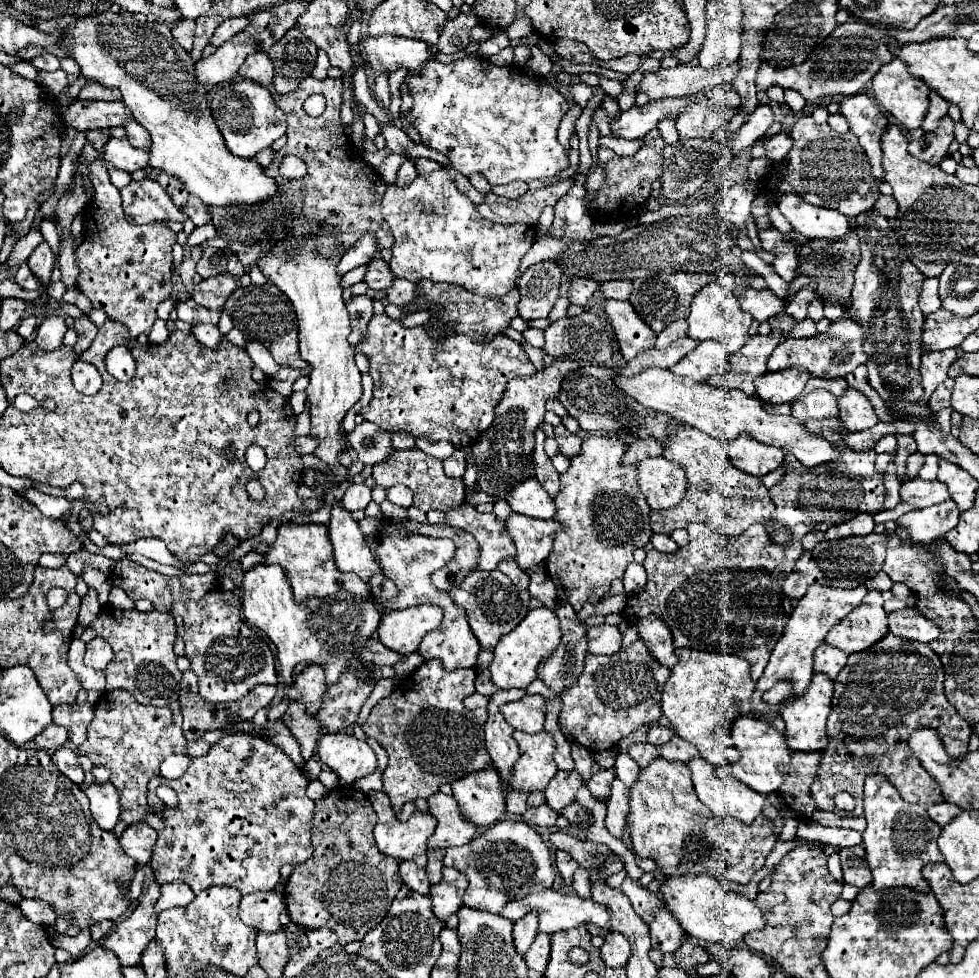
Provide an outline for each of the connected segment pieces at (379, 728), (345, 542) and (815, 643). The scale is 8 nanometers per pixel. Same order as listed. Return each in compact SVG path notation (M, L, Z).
M431 659L407 675L389 697L371 709L363 731L389 755L387 769L383 771L383 791L389 795L395 813L407 801L431 797L443 783L453 783L473 771L491 767L483 725L461 703L471 693L475 693L473 669L449 673L437 659Z
M339 501L331 509L329 539L333 545L335 567L339 571L355 573L365 583L371 581L371 575L383 573L381 565L375 561L369 545L365 543L357 521L353 521L351 513L343 509Z
M811 585L807 589L807 593L797 601L797 607L793 609L793 613L791 613L791 617L789 617L789 621L785 625L785 631L783 631L781 639L777 641L777 645L775 645L775 649L771 653L771 659L769 659L769 663L765 667L763 677L757 681L757 689L755 689L753 697L751 697L751 705L757 711L773 711L773 713L781 711L783 703L767 705L761 699L763 691L771 689L781 679L791 681L791 685L793 685L793 695L791 697L797 697L807 689L807 685L811 683L811 675L813 675L815 647L819 647L823 643L825 635L829 633L829 629L833 625L837 625L841 619L845 619L845 615L851 613L851 609L855 609L861 603L865 593L867 593L865 585L859 585L855 589L847 589L847 591L839 591L839 589L823 587L823 585Z

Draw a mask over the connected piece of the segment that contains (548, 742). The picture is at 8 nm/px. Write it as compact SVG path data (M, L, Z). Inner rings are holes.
M515 731L513 737L519 743L521 755L513 767L511 789L517 793L545 791L545 787L557 773L557 763L553 759L555 743L551 735L545 731L541 731L539 735Z

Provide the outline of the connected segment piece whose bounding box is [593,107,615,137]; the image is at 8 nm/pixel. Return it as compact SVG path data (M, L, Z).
M599 107L593 117L595 117L595 123L599 127L601 137L615 137L615 133L611 131L611 121L609 121L609 117L607 117L607 113L605 113L603 107Z

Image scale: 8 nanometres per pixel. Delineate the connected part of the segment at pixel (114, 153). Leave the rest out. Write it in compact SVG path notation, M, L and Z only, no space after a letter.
M109 139L103 159L121 171L133 173L149 165L149 149L135 149L127 139Z

